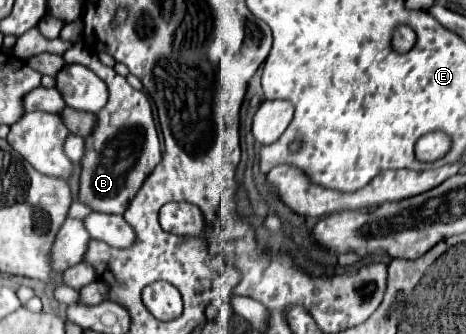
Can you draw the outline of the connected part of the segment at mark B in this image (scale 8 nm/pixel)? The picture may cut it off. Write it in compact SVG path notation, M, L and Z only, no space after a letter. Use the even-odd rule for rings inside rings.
M75 42L65 54L67 64L83 64L91 68L109 90L107 104L97 112L97 124L85 138L85 154L81 158L81 180L79 180L79 202L95 212L123 214L139 192L145 178L161 162L161 144L157 138L151 104L145 92L135 90L129 82L119 76L113 68L99 62L97 52L85 48L83 42Z

